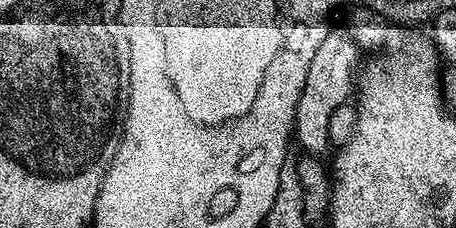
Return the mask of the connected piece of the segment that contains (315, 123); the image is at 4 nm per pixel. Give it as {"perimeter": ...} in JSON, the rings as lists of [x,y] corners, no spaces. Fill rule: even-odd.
{"perimeter":[[[330,27],[328,34],[319,42],[319,50],[315,50],[315,58],[311,58],[311,67],[307,69],[307,82],[303,82],[303,90],[297,103],[295,121],[295,140],[302,144],[309,154],[324,154],[329,148],[329,123],[333,120],[337,108],[350,103],[355,92],[355,81],[359,76],[359,49],[357,43],[349,37],[344,27]]]}

